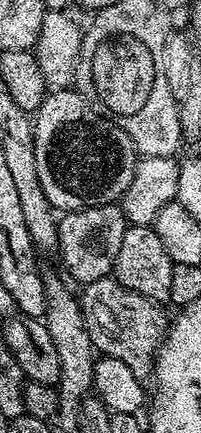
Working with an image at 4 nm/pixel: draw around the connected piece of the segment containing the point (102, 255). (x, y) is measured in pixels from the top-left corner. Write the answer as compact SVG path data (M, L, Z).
M119 204L94 206L64 213L58 219L57 255L59 254L68 274L79 282L78 284L108 277L114 271L117 252L121 249L121 240L125 240L128 225L122 205Z

